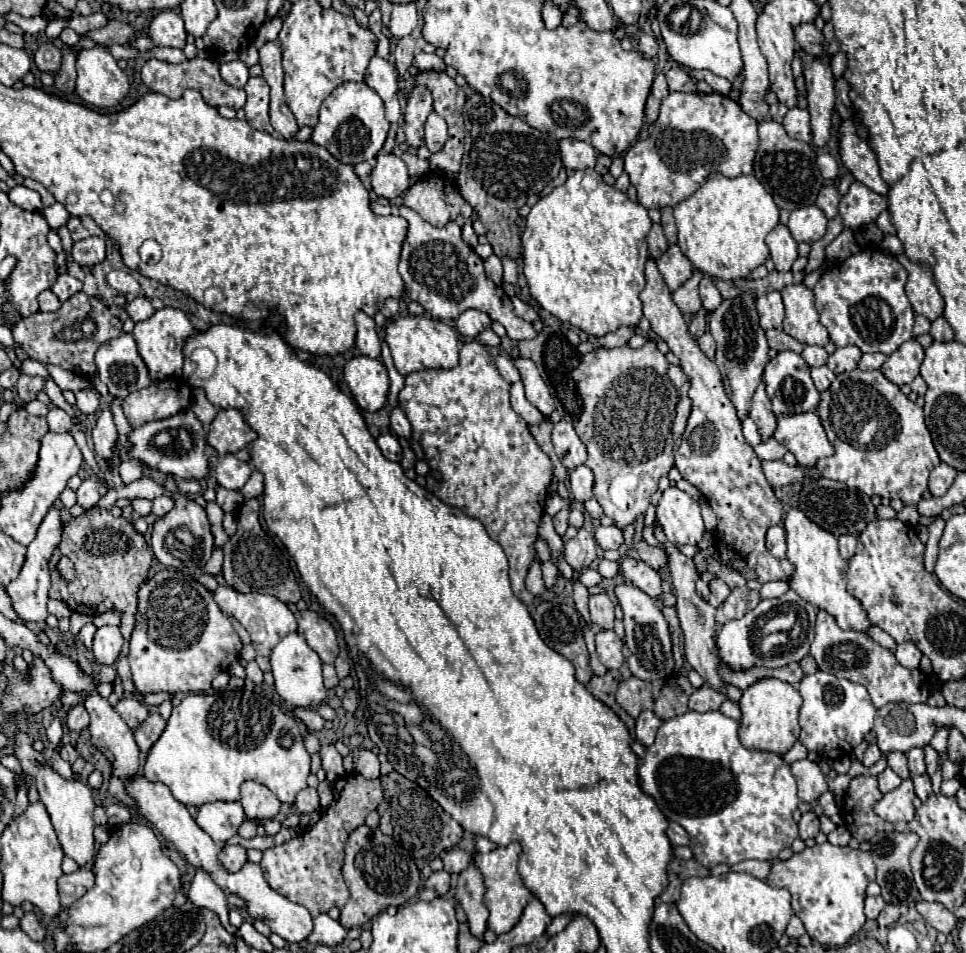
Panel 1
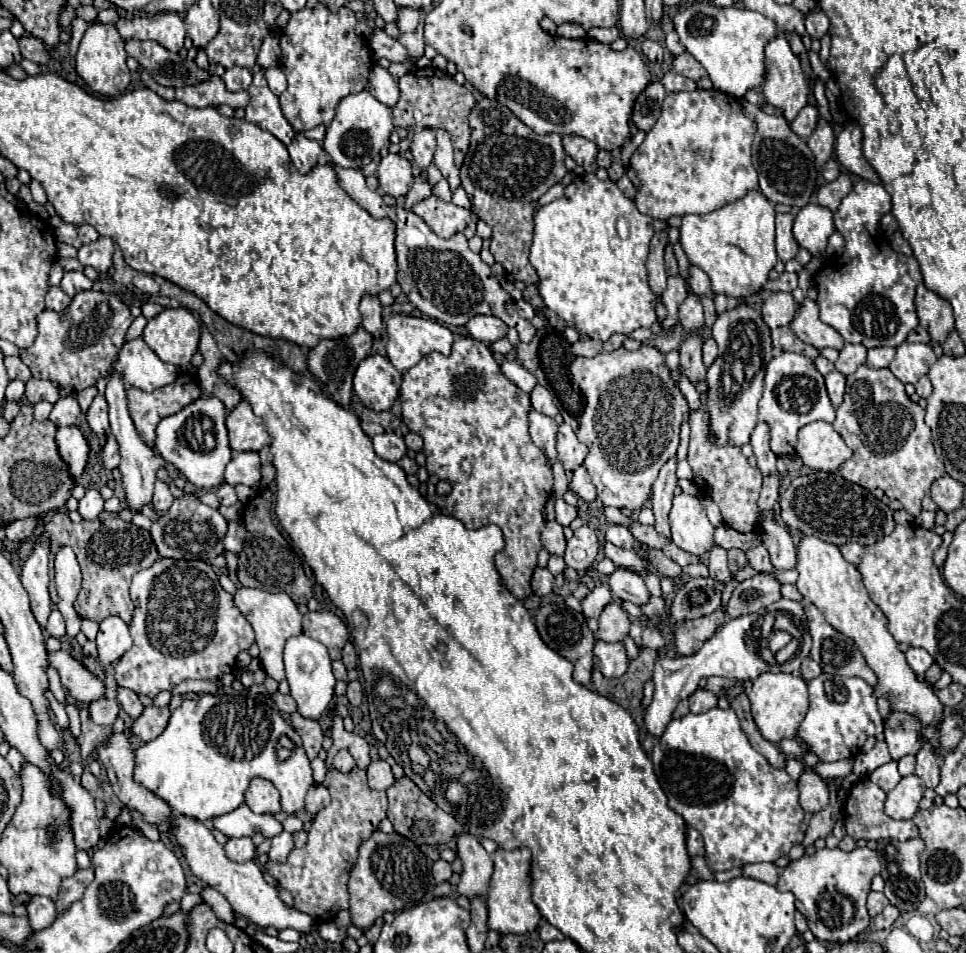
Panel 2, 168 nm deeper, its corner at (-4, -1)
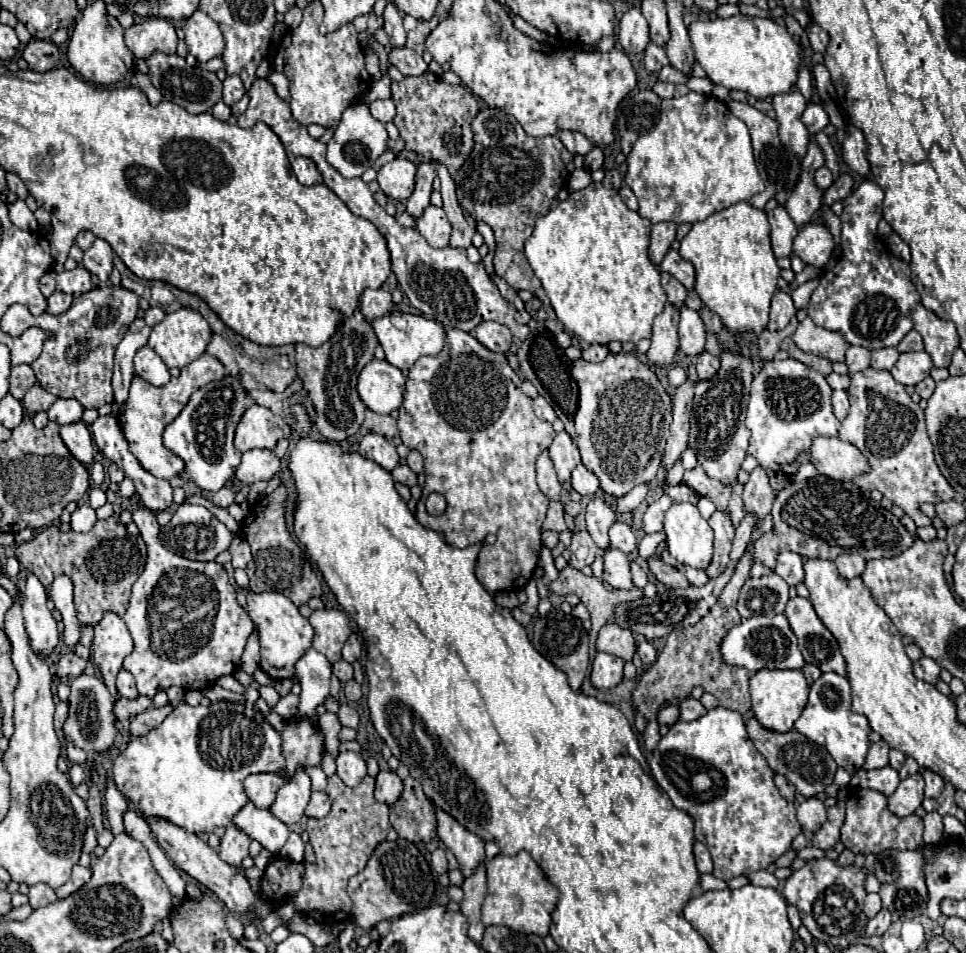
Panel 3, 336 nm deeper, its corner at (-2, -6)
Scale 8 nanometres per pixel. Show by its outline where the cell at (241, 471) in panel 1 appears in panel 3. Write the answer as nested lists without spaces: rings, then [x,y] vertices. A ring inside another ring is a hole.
[[[251,449],[245,451],[241,463],[235,467],[235,477],[245,483],[253,485],[261,479],[271,479],[281,467],[281,461],[269,449]]]

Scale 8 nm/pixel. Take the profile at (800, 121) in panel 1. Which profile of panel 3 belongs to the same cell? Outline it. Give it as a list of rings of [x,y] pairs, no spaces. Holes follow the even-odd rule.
[[[809,103],[807,109],[805,109],[803,115],[801,115],[801,121],[803,121],[803,125],[809,129],[811,135],[817,135],[817,133],[829,123],[829,117],[827,117],[827,113],[823,111],[821,105]]]

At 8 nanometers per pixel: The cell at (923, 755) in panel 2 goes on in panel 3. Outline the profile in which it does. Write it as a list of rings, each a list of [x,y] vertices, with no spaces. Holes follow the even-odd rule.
[[[923,769],[921,775],[923,775],[923,779],[925,779],[925,797],[937,799],[939,793],[943,791],[943,785],[945,785],[943,777],[937,775],[937,773],[933,773],[933,771],[929,771],[929,769]]]

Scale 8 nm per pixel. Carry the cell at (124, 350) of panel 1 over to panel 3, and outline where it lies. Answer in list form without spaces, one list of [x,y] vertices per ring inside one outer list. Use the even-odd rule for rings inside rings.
[[[147,345],[141,347],[137,351],[137,355],[135,355],[135,375],[141,377],[141,379],[145,379],[147,383],[151,383],[153,387],[163,387],[171,379],[167,365]]]

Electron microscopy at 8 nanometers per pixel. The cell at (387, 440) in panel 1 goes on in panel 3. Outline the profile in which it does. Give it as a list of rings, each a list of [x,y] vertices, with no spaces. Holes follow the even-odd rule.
[[[369,433],[361,439],[361,445],[359,445],[359,451],[369,457],[371,461],[375,461],[377,465],[381,465],[383,469],[391,471],[393,467],[399,465],[399,455],[395,451],[395,445],[389,443],[383,435],[377,435],[377,433]]]

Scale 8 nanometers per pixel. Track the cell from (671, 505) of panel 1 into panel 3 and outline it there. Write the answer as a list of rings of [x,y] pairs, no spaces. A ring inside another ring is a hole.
[[[673,503],[665,513],[665,543],[679,563],[707,569],[713,553],[713,529],[691,503]]]

